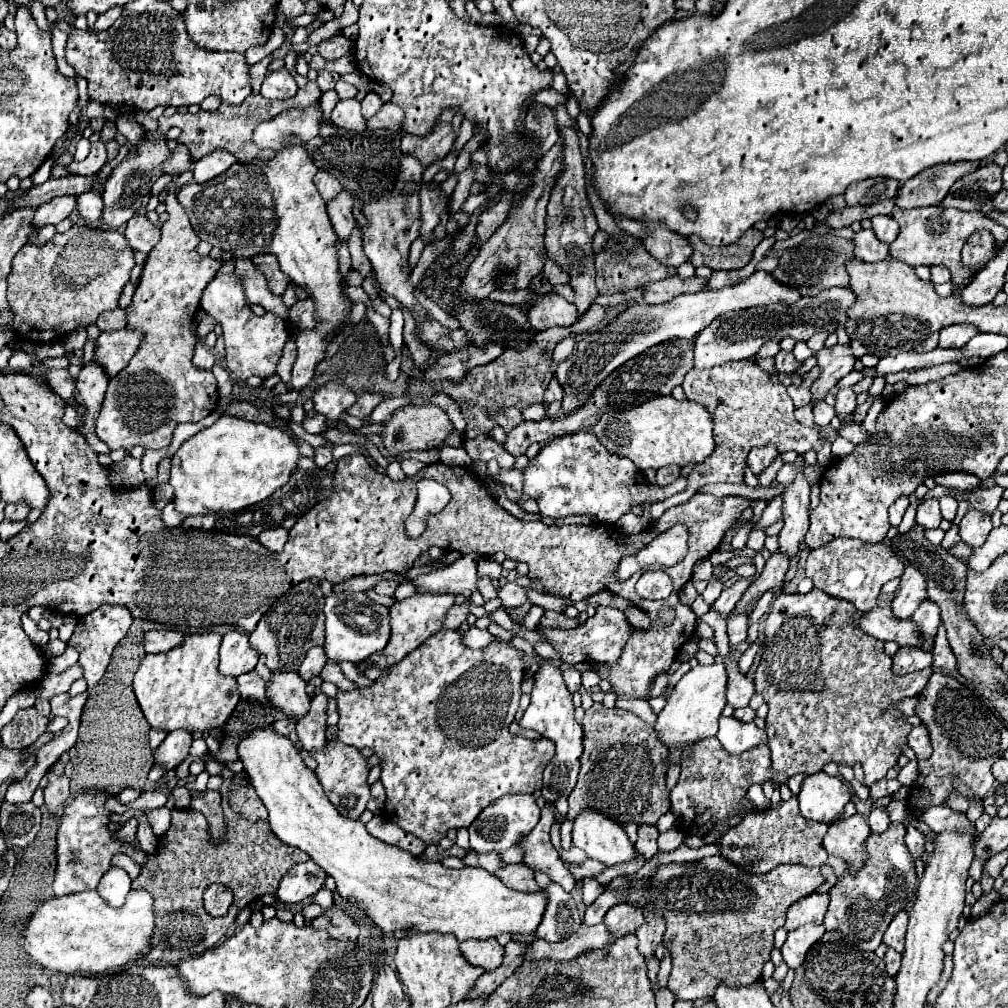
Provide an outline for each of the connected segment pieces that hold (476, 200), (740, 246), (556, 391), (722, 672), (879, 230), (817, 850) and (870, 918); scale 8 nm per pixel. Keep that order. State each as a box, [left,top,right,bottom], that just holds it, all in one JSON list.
[[461,193,489,216],[688,229,764,271],[544,377,564,403],[654,663,726,767],[872,215,898,243],[720,797,828,873],[824,823,916,951]]

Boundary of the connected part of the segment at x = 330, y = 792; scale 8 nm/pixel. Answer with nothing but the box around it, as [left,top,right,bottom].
[310,741,370,819]

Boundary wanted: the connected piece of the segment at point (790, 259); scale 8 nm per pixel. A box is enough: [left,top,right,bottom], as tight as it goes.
[772,205,856,297]

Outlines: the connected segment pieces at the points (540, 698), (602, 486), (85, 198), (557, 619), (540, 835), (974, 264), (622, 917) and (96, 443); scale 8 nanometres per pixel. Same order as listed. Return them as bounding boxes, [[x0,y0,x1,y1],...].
[[520,663,582,801],[524,431,688,523],[78,193,102,219],[538,611,579,629],[522,803,576,891],[962,231,1002,273],[604,905,646,937],[72,363,110,453]]

